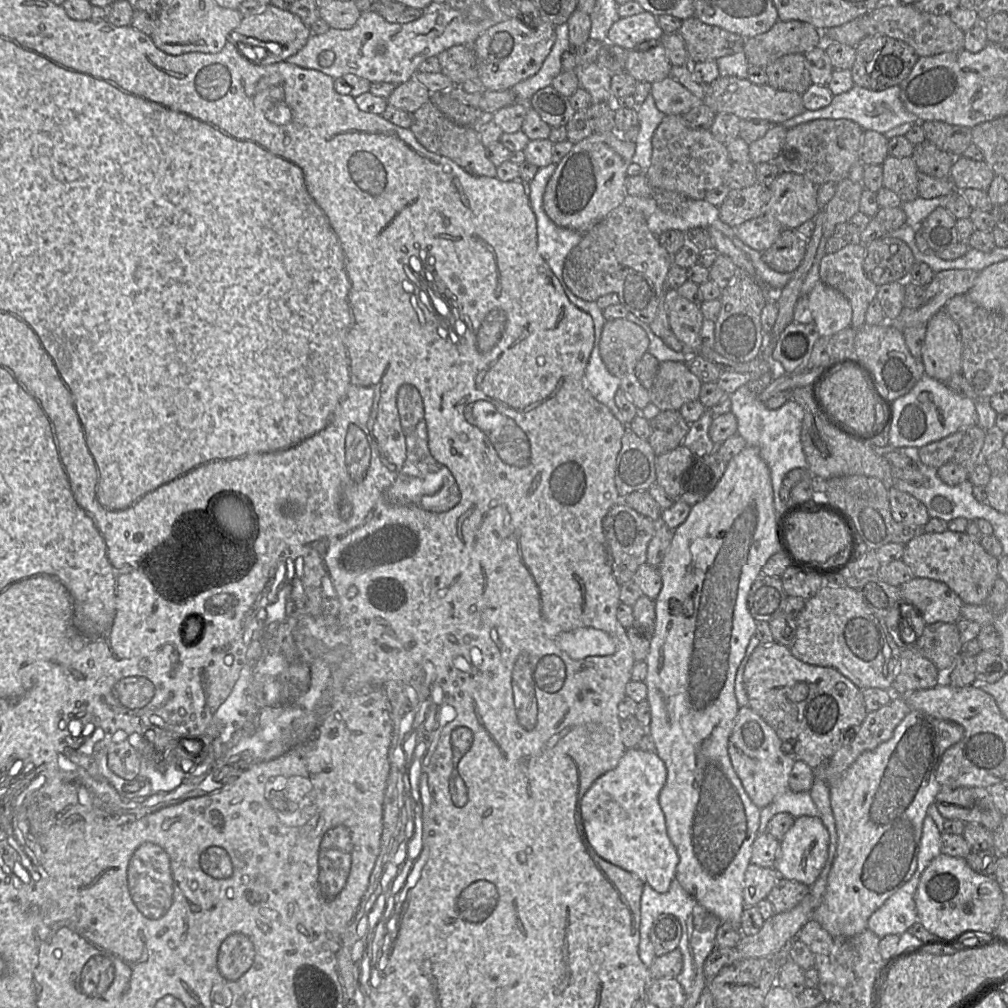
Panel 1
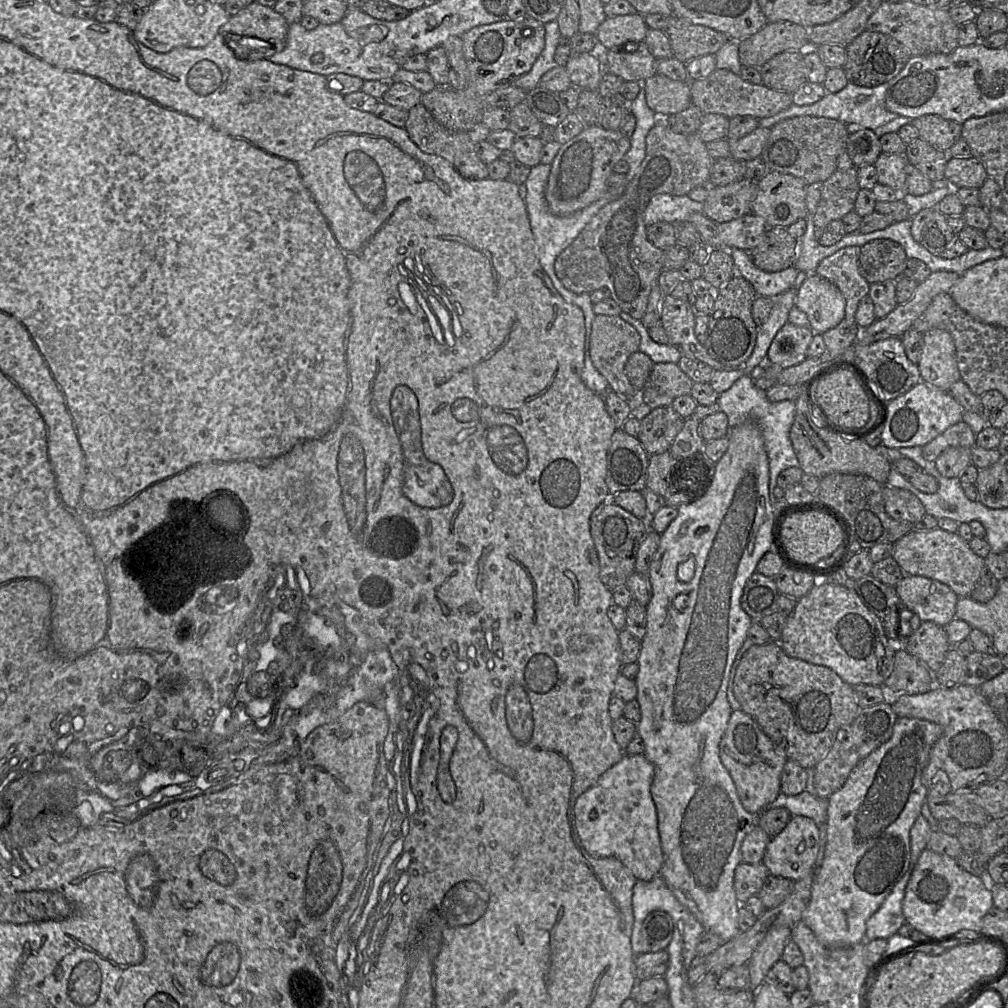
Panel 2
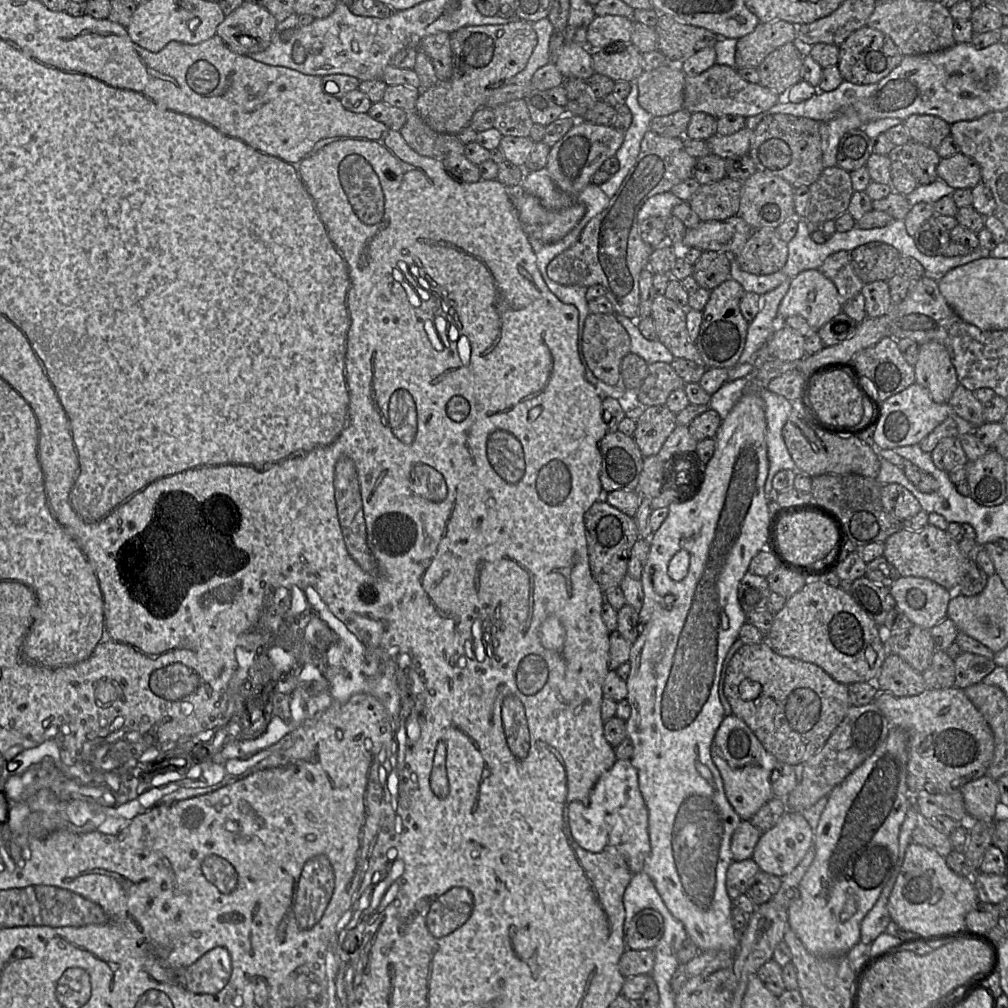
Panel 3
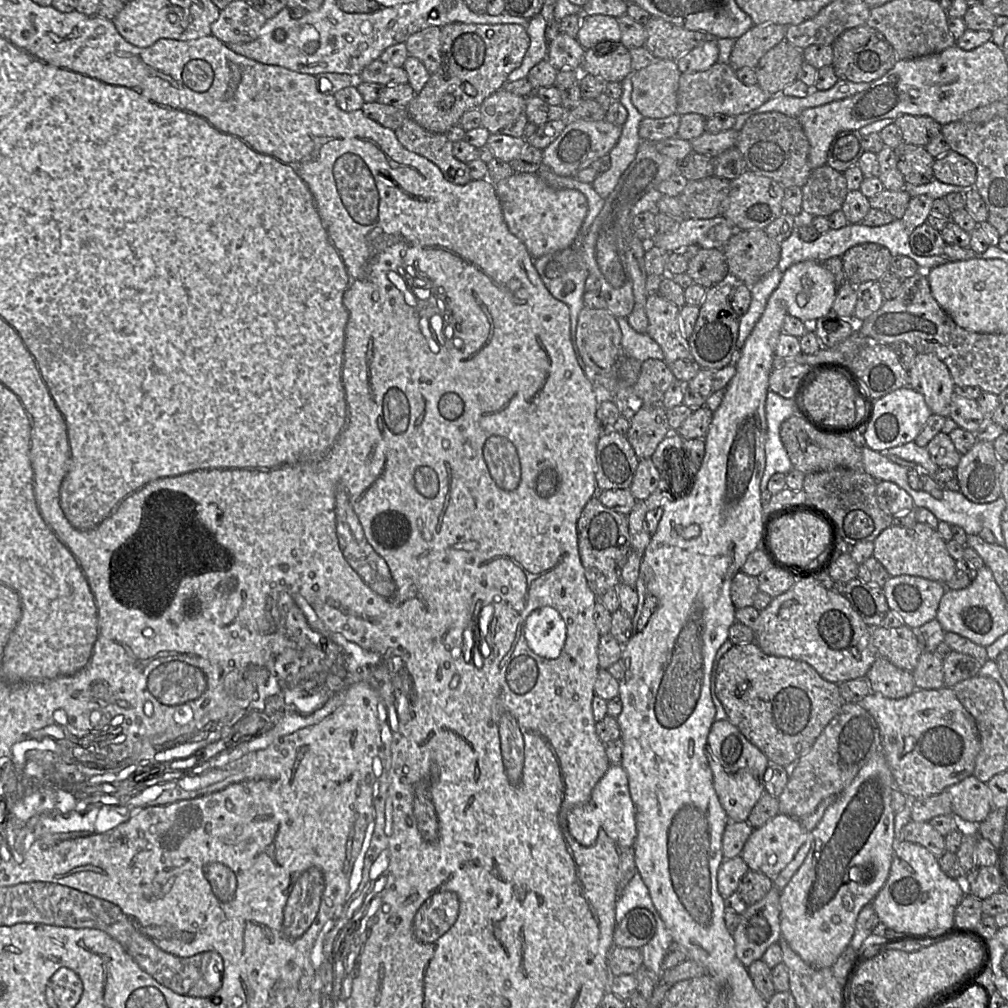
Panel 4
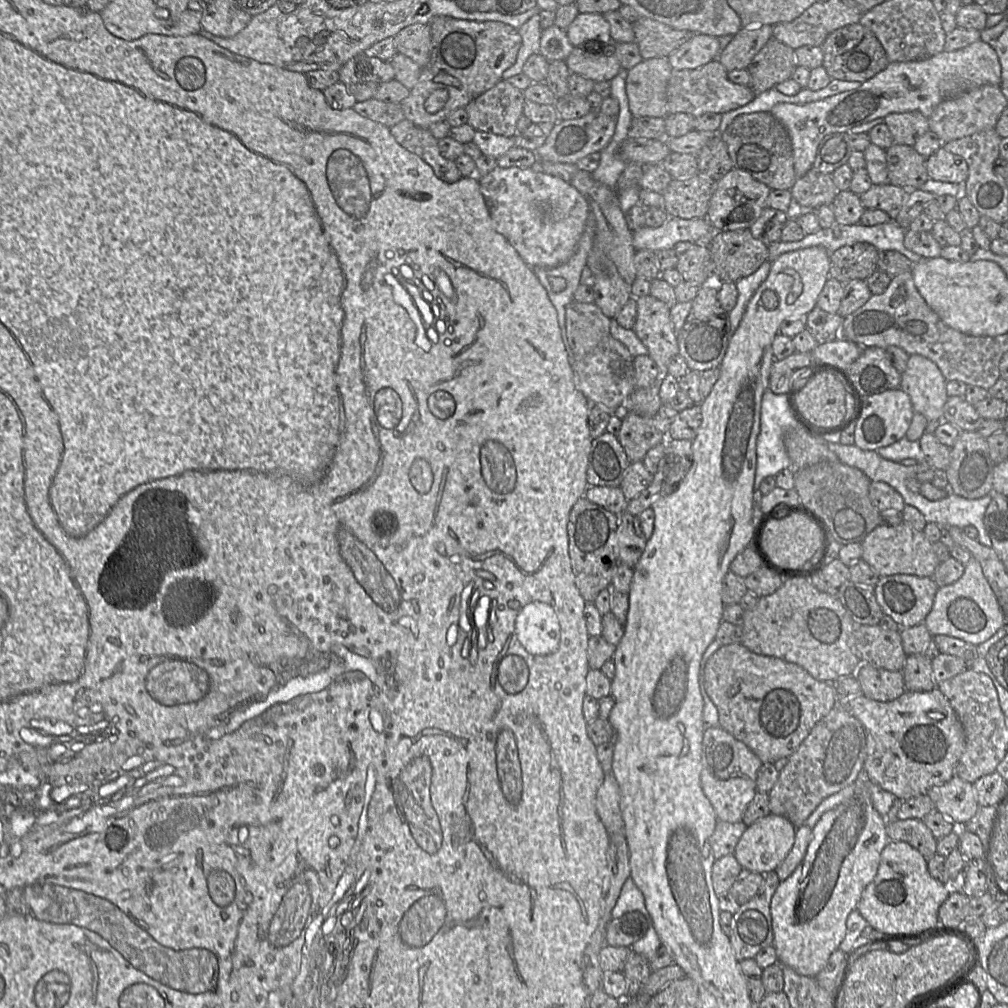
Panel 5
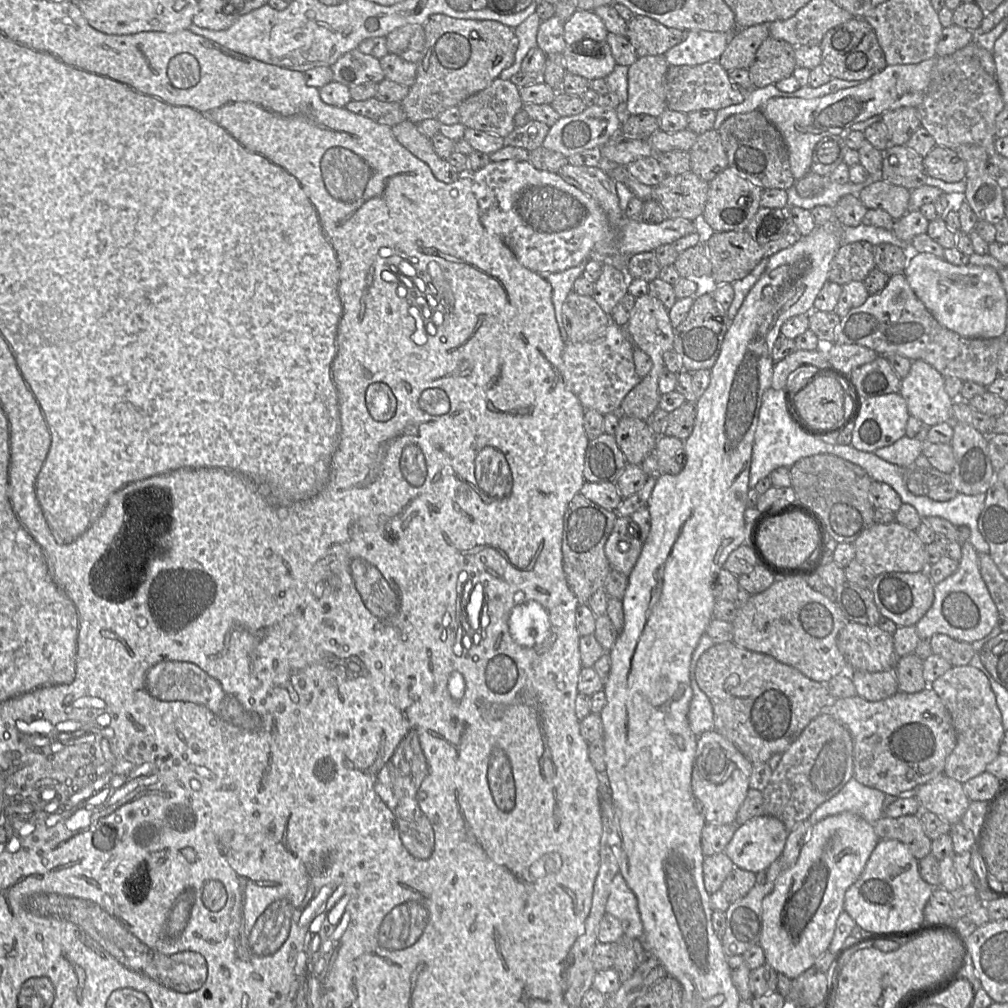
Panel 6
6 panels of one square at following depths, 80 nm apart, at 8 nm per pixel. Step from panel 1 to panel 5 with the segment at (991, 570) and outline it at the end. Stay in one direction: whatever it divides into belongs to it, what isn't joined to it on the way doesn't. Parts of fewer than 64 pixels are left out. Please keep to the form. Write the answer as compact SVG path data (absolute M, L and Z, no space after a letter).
M908 523L897 526L879 525L861 542L862 557L879 576L909 574L919 577L932 577L940 564L932 543L923 531L918 531Z

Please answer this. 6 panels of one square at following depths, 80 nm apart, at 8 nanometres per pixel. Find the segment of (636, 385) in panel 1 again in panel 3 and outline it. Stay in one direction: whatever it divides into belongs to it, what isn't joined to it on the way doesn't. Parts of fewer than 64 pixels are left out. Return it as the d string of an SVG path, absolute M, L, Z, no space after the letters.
M590 313L584 323L581 350L593 375L606 386L620 388L620 364L630 352L630 337L615 313Z

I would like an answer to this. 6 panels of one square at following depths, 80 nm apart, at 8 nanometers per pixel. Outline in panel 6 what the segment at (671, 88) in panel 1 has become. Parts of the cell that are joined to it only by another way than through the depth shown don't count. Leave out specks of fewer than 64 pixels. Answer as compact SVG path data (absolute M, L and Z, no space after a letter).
M664 55L639 57L628 67L629 115L647 114L658 118L666 109L665 79L669 68Z

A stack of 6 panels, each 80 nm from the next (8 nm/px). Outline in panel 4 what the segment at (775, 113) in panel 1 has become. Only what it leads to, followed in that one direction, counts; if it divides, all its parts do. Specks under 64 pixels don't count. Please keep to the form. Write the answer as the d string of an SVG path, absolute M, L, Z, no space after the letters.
M716 62L705 71L681 73L677 91L676 113L679 115L695 113L705 118L716 114L727 114L736 117L760 107L771 96L758 84L746 85L742 83L729 63Z

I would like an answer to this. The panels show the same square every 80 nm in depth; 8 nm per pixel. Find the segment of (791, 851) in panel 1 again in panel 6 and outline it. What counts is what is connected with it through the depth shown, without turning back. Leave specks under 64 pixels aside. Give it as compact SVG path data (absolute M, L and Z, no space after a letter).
M766 814L737 825L723 851L736 867L758 873L781 856L789 832L779 819Z

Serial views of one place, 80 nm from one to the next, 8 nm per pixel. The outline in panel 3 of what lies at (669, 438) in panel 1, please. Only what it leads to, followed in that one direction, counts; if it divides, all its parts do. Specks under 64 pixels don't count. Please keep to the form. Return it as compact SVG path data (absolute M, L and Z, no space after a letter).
M665 404L644 407L636 419L633 438L644 457L657 455L676 427L676 414Z

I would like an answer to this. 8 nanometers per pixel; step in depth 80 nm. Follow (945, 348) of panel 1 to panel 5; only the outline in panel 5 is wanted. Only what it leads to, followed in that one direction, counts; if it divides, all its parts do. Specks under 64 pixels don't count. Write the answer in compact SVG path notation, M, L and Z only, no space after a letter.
M910 355L907 368L902 373L900 389L910 397L915 413L923 415L929 422L942 422L944 418L944 406L949 398L946 384L947 380L934 362L921 355Z

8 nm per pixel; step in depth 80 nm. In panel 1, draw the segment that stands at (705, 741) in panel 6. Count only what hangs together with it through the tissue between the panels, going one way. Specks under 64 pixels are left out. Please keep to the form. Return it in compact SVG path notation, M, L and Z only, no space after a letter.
M750 707L739 708L729 737L728 754L732 767L752 803L763 808L788 790L795 759L783 748L775 731Z

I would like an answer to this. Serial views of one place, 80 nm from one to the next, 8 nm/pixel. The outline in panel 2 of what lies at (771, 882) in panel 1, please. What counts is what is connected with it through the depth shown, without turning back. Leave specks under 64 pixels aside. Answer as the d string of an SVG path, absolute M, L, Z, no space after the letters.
M741 862L734 871L733 880L738 902L744 904L750 897L755 896L769 875L770 871L762 863Z

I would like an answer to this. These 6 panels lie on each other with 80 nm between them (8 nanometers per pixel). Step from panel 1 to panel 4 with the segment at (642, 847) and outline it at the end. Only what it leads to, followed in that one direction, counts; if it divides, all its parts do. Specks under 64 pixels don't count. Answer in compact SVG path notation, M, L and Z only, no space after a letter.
M621 765L610 766L593 788L589 801L573 808L567 815L567 821L572 837L585 847L592 846L596 842L600 829L607 833L617 847L633 847L637 834L635 807L624 768Z

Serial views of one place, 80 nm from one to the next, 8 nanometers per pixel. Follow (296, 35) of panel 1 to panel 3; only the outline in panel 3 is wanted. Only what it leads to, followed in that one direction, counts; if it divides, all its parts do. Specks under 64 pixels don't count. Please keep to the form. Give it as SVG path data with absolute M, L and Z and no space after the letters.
M245 1L218 25L216 35L233 52L249 55L270 45L277 24L264 6Z

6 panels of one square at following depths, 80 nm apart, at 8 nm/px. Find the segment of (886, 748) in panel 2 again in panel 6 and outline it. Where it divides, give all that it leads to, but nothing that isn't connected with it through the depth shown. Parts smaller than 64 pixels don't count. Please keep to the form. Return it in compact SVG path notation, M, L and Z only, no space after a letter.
M851 812L828 816L813 825L796 863L781 871L772 892L762 901L763 927L759 946L764 951L767 965L778 974L795 979L828 951L837 919L844 911L845 893L862 874L879 841L872 824Z

